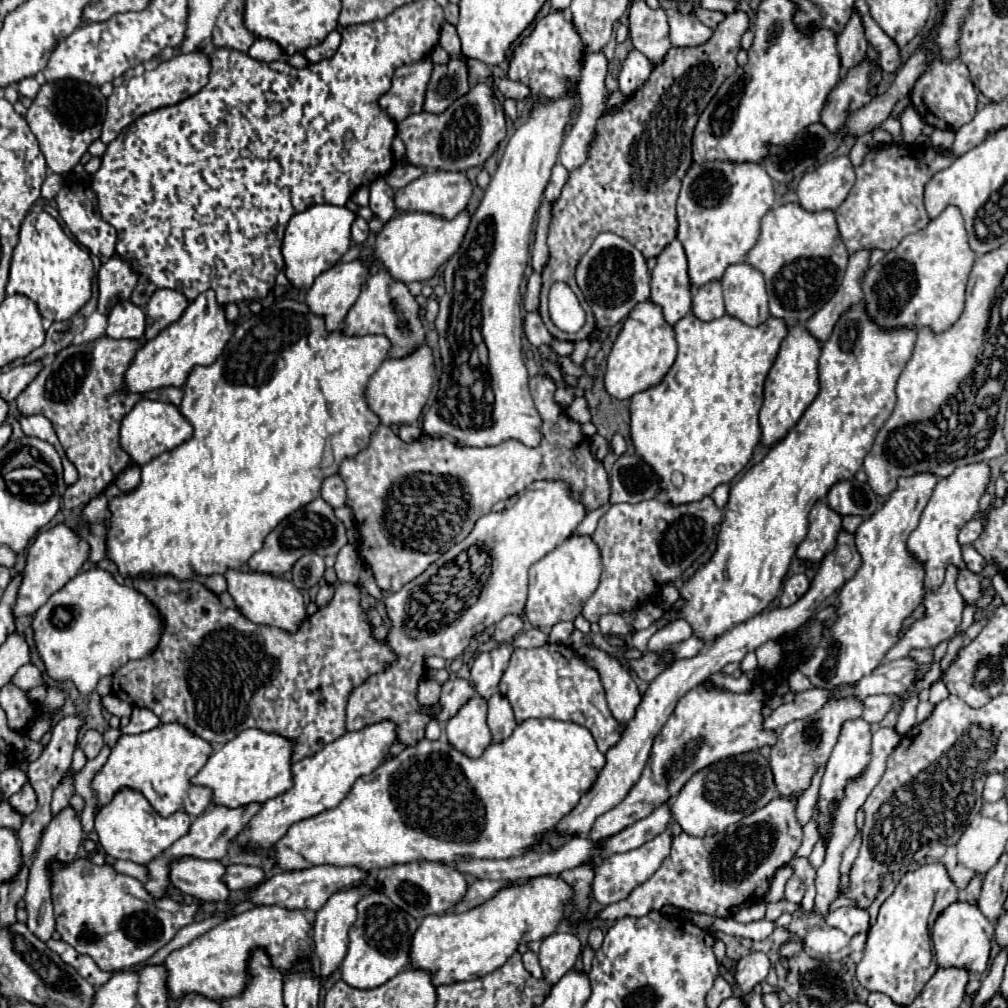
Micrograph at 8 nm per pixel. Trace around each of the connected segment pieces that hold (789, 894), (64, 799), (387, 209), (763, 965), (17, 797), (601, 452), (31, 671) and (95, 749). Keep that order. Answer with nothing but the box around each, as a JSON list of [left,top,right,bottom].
[[786,876,806,902],[52,772,74,812],[370,178,396,220],[734,952,770,992],[10,782,38,816],[590,436,610,460],[12,664,46,690],[78,730,104,760]]

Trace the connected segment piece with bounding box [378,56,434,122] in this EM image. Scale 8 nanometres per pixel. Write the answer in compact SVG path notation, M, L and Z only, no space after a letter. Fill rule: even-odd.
M426 56L424 60L408 66L400 66L394 70L392 88L380 96L378 104L382 110L396 122L406 120L410 114L422 112L426 86L432 74L432 60Z

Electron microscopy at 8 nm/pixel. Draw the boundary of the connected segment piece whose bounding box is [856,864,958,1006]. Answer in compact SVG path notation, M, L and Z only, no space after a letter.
M926 864L900 878L896 890L880 906L876 924L868 930L864 956L858 962L858 982L870 992L882 992L896 1004L908 1006L926 986L934 972L926 972L932 962L930 936L926 936L928 918L936 896L958 896L958 888L942 864Z

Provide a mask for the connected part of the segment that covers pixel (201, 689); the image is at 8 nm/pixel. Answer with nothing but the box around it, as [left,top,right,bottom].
[112,574,396,762]

